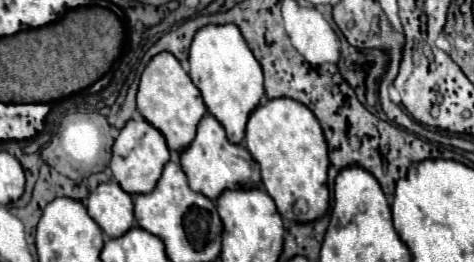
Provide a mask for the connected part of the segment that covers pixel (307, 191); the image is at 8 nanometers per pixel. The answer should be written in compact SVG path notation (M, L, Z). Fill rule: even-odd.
M275 98L261 104L247 122L247 150L261 166L263 188L273 198L279 214L293 222L319 220L329 208L329 154L327 142L315 114L291 98ZM299 200L305 200L307 212L295 212Z

